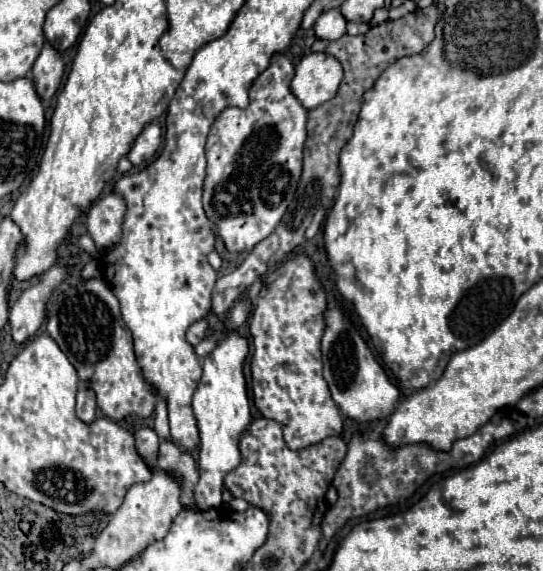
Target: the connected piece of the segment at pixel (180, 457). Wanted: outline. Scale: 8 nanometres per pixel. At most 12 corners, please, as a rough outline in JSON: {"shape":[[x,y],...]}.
{"shape":[[162,440],[156,468],[178,470],[182,504],[196,508],[198,482],[192,454]]}

